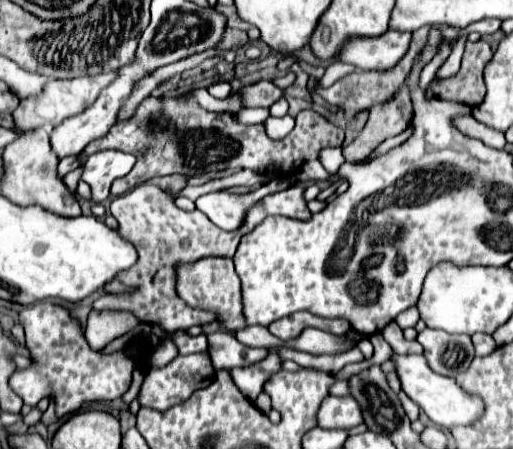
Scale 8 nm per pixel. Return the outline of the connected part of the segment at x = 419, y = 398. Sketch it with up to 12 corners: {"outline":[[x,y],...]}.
{"outline":[[399,356],[403,390],[443,428],[471,426],[485,402],[425,356]]}

